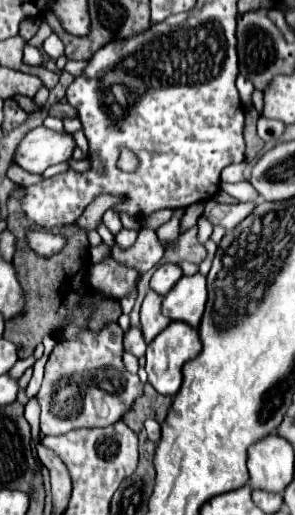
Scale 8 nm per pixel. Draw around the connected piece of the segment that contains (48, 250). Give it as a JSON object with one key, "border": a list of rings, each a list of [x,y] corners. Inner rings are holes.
{"border":[[[38,230],[38,232],[30,232],[28,234],[28,244],[32,246],[32,250],[36,250],[40,256],[48,256],[48,254],[56,254],[62,250],[64,246],[64,238],[62,236],[54,236],[46,230]]]}

